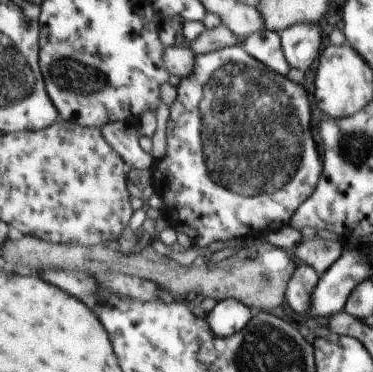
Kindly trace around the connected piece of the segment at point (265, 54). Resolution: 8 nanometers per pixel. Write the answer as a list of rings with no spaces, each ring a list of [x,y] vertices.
[[[271,30],[255,32],[243,42],[244,49],[250,56],[259,62],[263,62],[268,69],[279,72],[281,76],[289,74],[291,66],[283,54],[282,40],[280,34]]]

